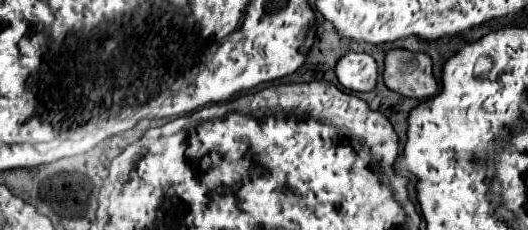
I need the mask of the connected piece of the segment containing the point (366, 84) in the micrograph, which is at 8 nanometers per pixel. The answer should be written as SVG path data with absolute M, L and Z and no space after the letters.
M349 52L338 61L334 72L342 86L354 92L372 92L378 82L378 64L366 53Z

